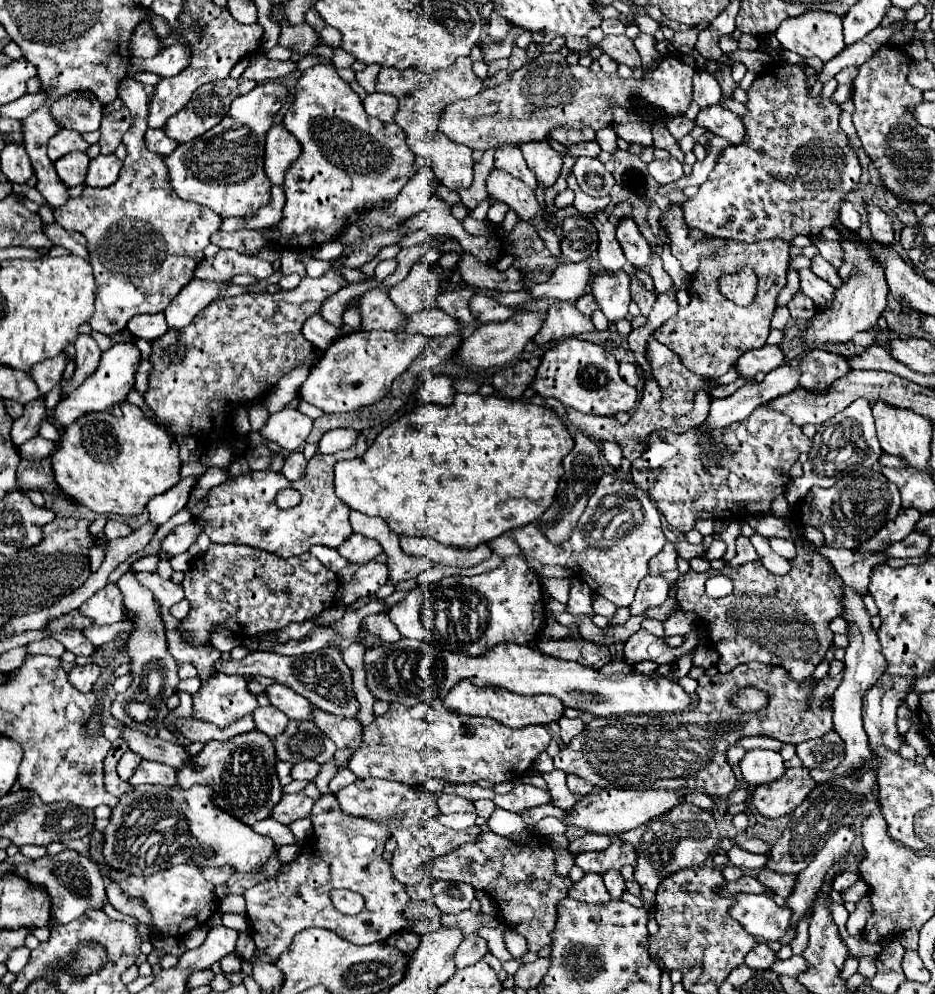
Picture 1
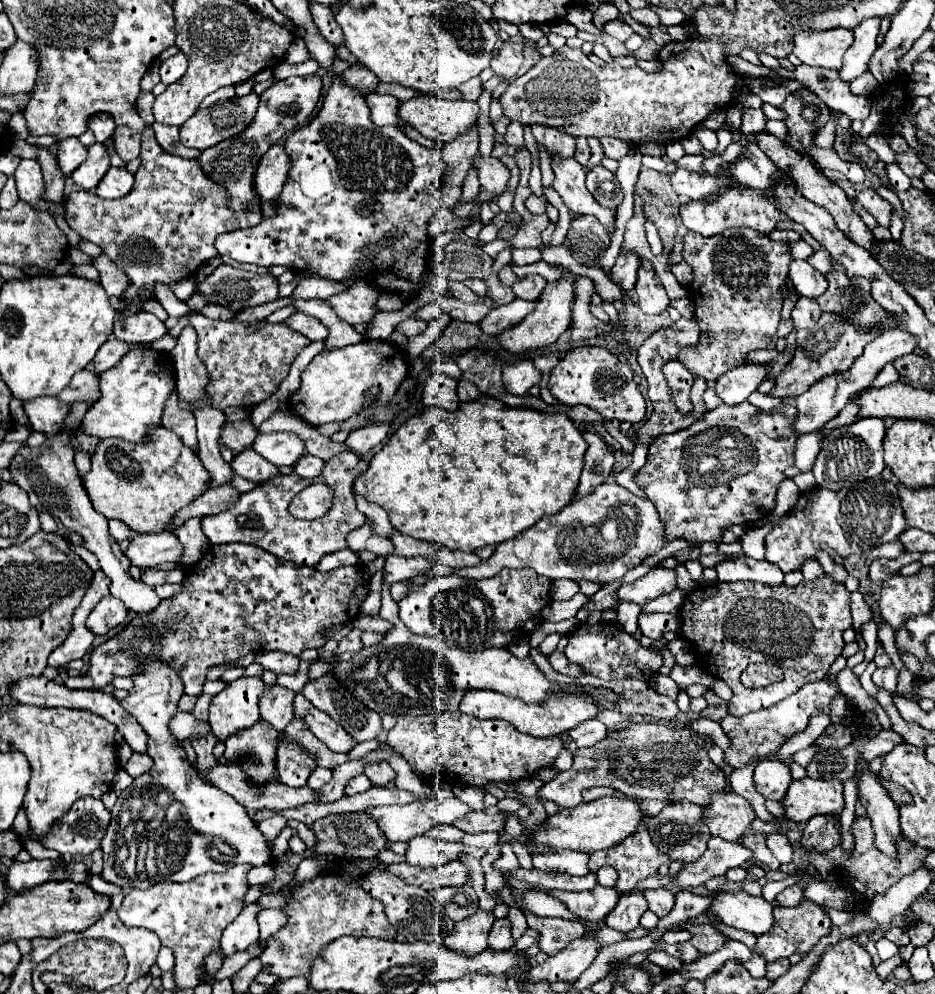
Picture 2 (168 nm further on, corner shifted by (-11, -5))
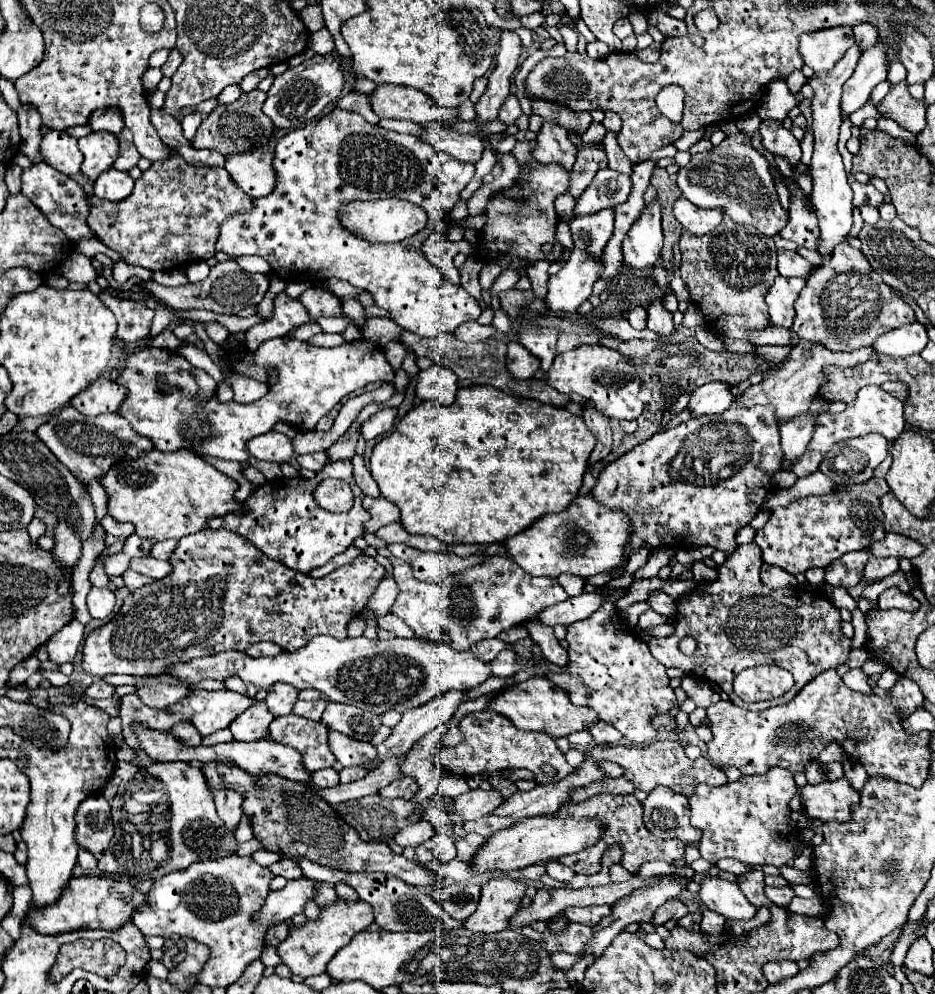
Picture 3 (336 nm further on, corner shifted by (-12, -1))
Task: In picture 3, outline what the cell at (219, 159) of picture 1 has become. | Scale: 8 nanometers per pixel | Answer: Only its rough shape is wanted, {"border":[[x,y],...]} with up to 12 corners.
{"border":[[314,54],[274,78],[262,110],[302,128],[340,96],[336,54]]}

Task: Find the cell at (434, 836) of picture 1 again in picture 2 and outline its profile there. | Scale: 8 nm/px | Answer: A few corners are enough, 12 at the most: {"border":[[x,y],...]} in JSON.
{"border":[[409,840],[411,866],[435,868],[457,860],[463,842]]}

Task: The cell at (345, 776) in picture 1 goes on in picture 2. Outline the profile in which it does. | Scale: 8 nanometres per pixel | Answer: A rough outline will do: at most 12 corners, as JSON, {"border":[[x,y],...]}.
{"border":[[357,776],[345,786],[345,794],[367,792],[373,784],[367,776]]}

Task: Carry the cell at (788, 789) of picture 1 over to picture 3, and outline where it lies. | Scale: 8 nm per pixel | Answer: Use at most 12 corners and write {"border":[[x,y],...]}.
{"border":[[846,778],[802,788],[810,818],[846,822],[860,792]]}

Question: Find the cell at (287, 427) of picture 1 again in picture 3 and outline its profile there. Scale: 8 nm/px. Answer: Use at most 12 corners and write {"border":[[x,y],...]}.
{"border":[[270,430],[250,440],[252,458],[282,464],[294,456],[290,438]]}

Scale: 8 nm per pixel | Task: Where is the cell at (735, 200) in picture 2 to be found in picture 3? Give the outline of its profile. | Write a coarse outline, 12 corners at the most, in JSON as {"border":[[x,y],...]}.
{"border":[[686,198],[672,214],[686,232],[710,234],[722,220],[720,210],[700,210]]}

